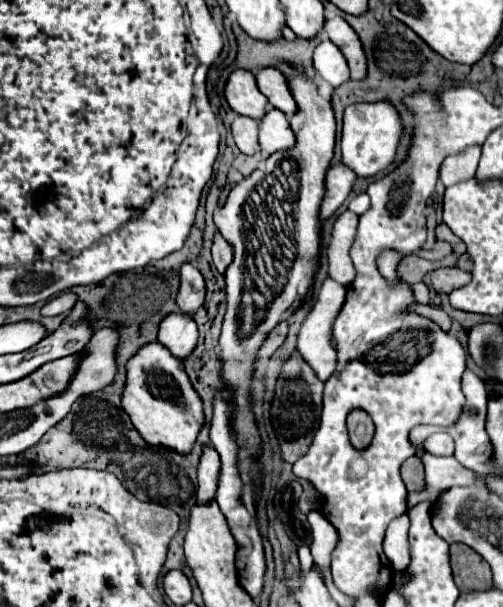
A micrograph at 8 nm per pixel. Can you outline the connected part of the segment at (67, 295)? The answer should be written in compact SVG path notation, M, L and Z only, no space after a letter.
M62 292L58 298L50 300L44 308L42 308L42 314L44 316L60 316L60 314L66 314L70 312L78 302L78 294L74 292Z

